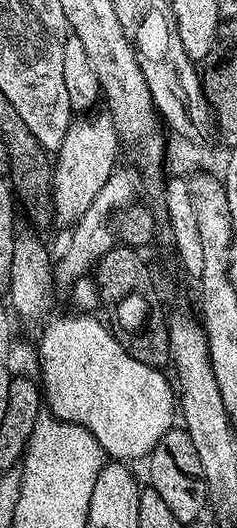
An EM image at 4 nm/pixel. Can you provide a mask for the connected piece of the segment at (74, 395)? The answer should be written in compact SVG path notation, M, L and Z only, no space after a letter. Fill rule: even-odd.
M75 313L79 315L59 315L56 319L51 319L47 323L47 328L43 331L43 336L39 339L39 363L43 366L43 379L41 378L41 395L45 400L45 407L50 414L54 415L63 423L76 423L84 427L89 433L95 435L95 440L103 446L104 456L115 461L132 461L131 459L146 460L150 456L151 450L161 441L161 437L166 431L171 430L177 419L177 391L176 388L163 376L164 372L158 367L150 367L137 357L133 357L129 352L116 341L111 334L108 324L102 318L94 319L91 313Z

